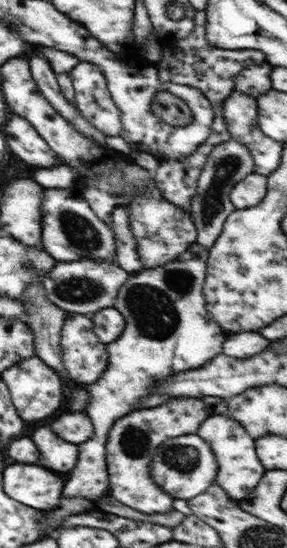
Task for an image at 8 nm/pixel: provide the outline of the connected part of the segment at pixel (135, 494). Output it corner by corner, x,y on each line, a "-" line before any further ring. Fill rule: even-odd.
182,398
170,400
156,408
139,408
118,418
114,422
114,428
110,430
110,438
106,444
106,462
110,472
112,496
142,514
164,514
175,510
172,507
175,498
158,487
150,477
152,454
165,440
197,433
206,417
206,410
198,398

